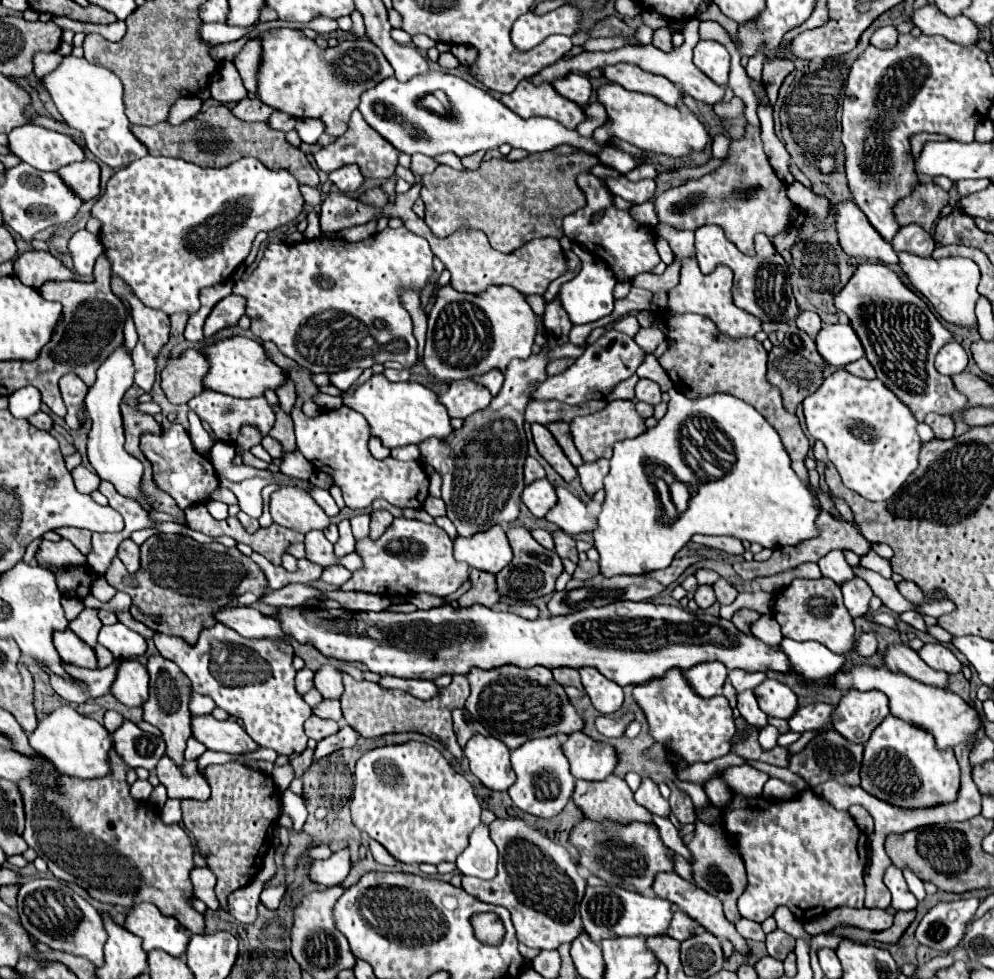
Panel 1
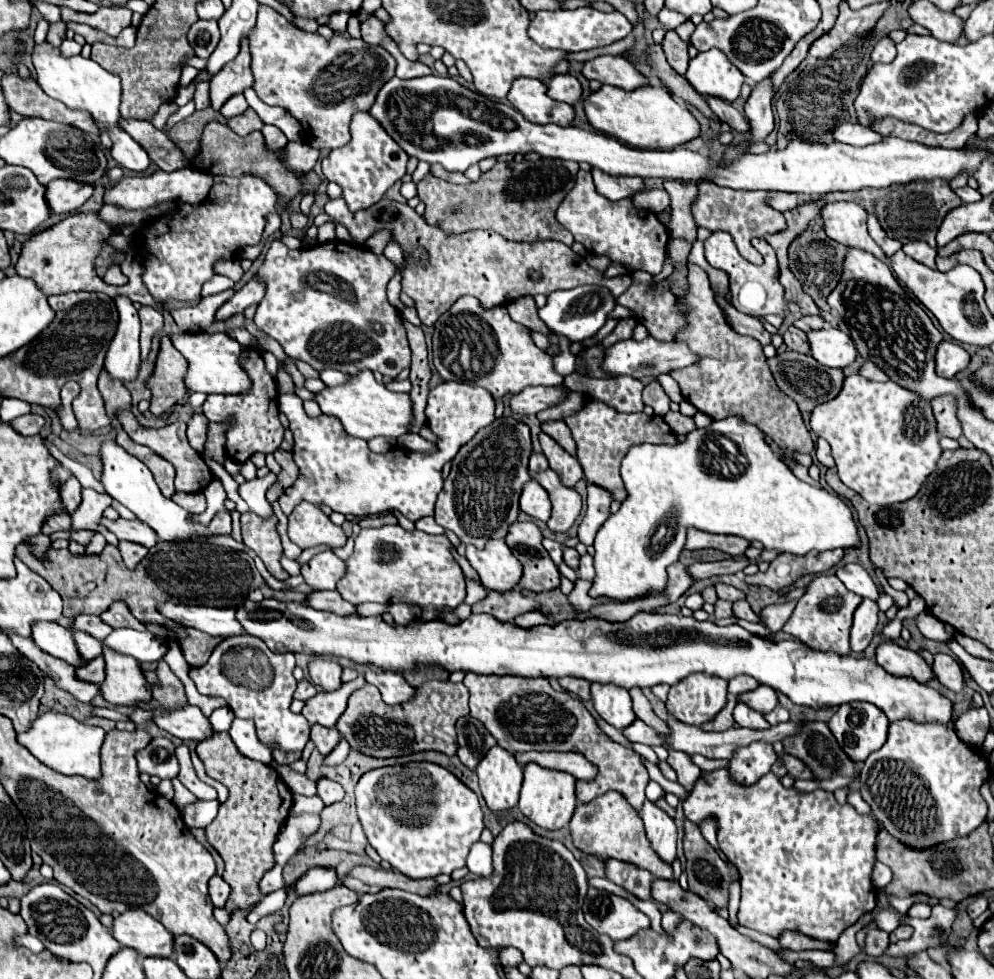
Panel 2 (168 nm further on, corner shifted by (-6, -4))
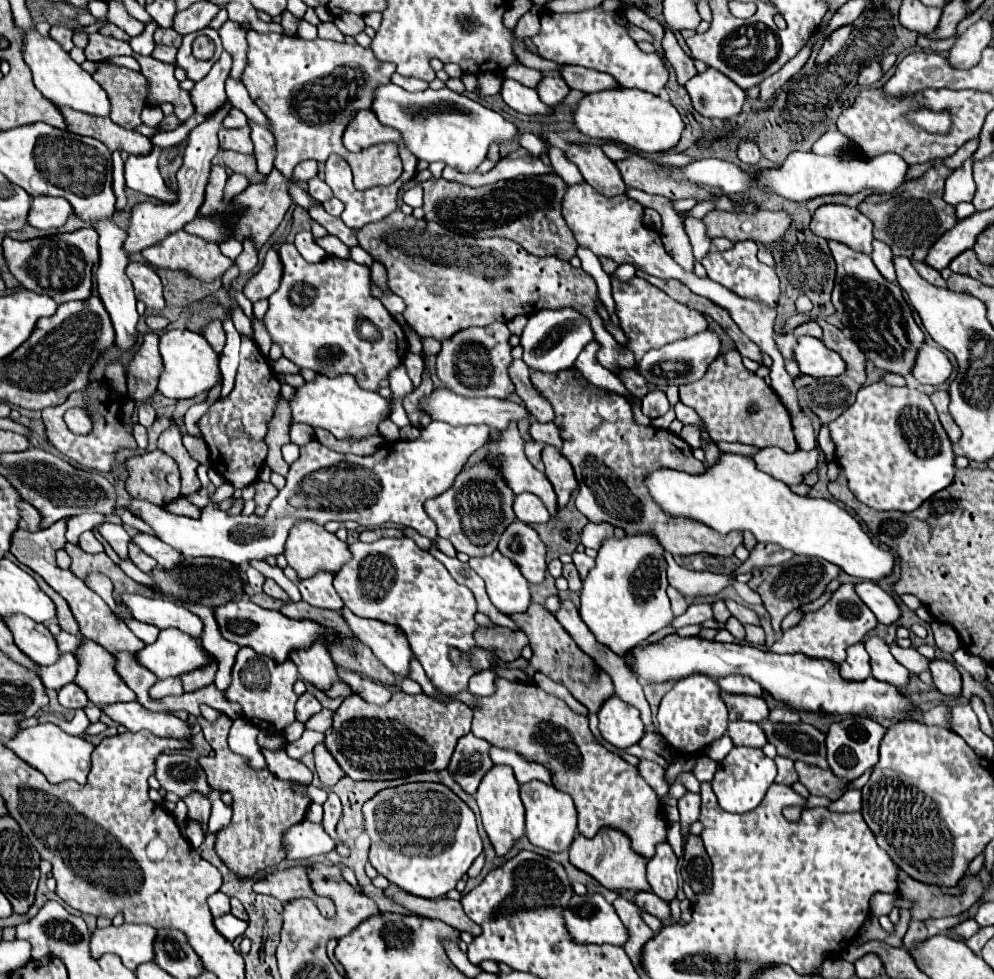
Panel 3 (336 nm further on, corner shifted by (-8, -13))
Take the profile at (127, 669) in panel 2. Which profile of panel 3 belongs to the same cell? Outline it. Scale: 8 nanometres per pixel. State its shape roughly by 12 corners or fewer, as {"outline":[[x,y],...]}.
{"outline":[[84,639],[74,683],[94,705],[134,701],[116,677],[112,653]]}

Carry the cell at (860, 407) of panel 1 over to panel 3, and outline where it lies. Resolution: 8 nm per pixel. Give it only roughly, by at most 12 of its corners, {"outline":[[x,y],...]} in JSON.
{"outline":[[884,381],[830,423],[858,501],[912,511],[954,483],[930,397]]}

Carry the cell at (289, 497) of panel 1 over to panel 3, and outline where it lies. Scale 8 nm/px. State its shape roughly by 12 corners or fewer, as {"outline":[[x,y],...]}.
{"outline":[[302,521],[284,557],[298,579],[338,573],[350,551],[324,527]]}

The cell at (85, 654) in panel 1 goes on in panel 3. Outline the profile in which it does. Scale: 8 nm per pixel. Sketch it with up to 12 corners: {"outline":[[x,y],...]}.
{"outline":[[18,613],[2,619],[34,663],[60,657],[54,635]]}

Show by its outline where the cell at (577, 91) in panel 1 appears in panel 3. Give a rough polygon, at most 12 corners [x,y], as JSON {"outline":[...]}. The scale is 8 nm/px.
{"outline":[[558,75],[540,79],[542,103],[554,107],[568,95],[570,87]]}

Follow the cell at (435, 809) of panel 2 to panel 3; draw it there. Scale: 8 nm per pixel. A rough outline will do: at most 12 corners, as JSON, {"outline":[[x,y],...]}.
{"outline":[[440,783],[364,805],[370,863],[436,899],[482,853],[472,809]]}

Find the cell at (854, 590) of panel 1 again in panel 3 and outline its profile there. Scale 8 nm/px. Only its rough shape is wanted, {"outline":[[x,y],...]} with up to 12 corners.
{"outline":[[862,641],[840,663],[846,681],[864,681],[870,661]]}

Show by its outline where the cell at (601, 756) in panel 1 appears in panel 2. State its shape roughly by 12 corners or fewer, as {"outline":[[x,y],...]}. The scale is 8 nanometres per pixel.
{"outline":[[526,752],[514,756],[522,766],[570,772],[594,780],[598,768],[580,752]]}

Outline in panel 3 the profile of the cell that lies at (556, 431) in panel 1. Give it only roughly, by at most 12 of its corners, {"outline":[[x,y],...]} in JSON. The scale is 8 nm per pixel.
{"outline":[[532,421],[528,433],[534,441],[562,445],[556,425]]}

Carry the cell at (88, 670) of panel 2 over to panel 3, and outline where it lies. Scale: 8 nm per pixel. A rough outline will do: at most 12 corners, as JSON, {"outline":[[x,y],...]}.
{"outline":[[74,683],[58,691],[58,701],[68,709],[84,709],[86,693]]}

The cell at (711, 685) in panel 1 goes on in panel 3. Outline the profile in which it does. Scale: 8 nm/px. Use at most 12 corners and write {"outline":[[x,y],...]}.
{"outline":[[678,681],[662,699],[658,733],[698,755],[728,731],[718,685]]}

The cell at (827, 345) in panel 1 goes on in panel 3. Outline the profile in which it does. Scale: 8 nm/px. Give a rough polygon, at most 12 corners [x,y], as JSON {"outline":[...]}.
{"outline":[[798,337],[794,361],[810,377],[844,373],[838,353],[820,339]]}

